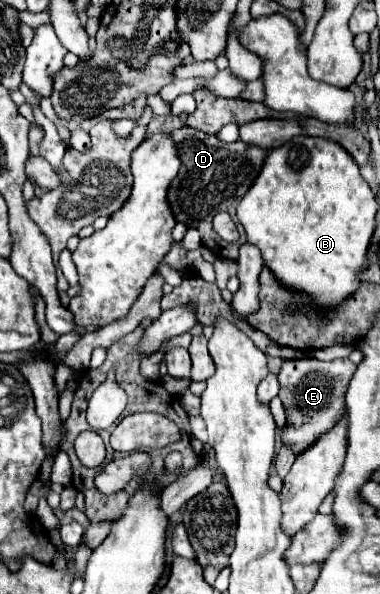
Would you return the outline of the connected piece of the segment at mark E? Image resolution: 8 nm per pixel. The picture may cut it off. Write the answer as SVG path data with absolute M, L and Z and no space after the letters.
M285 359L279 371L281 391L279 397L287 415L287 429L283 431L283 441L291 443L295 453L309 447L321 433L331 429L345 407L345 391L355 373L355 365L349 359Z

